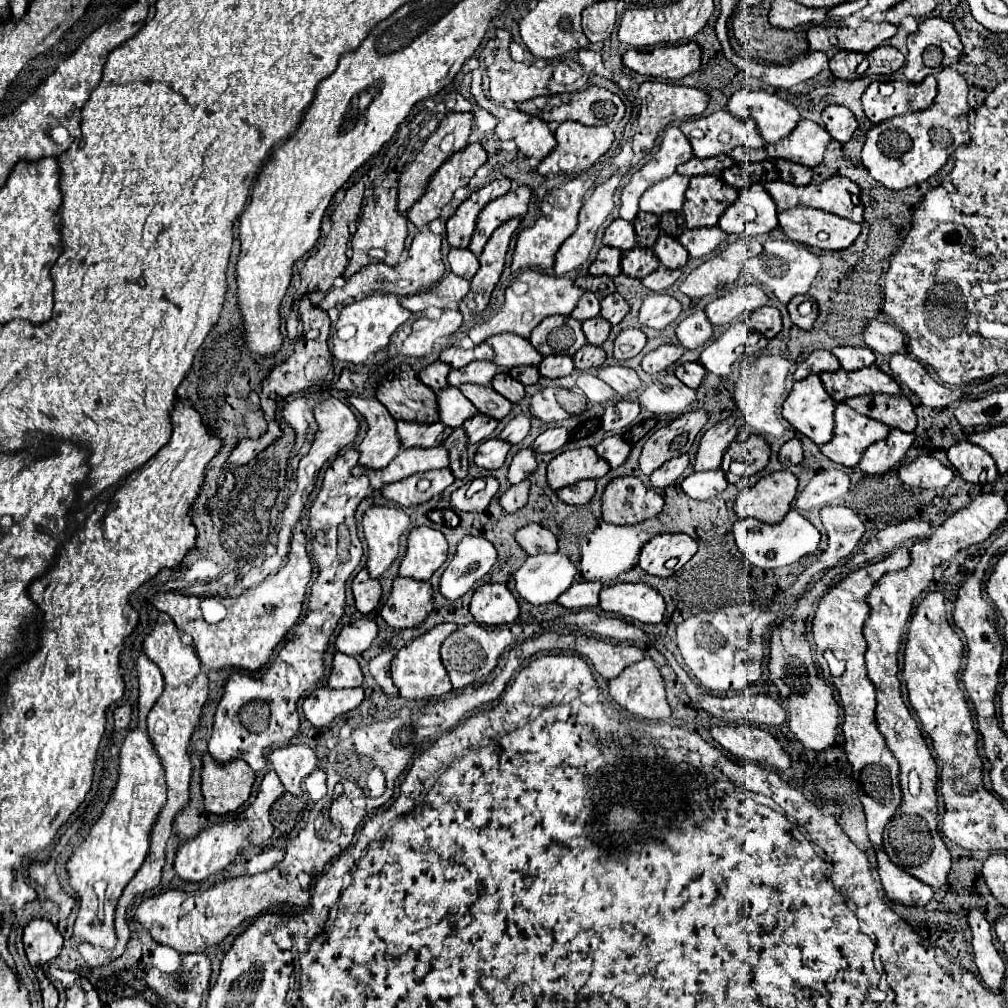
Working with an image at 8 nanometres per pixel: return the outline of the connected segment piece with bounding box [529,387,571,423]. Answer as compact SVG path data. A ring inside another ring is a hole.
M545 387L543 391L535 393L531 397L531 405L529 405L531 413L541 419L541 421L553 421L553 423L559 423L563 419L569 419L571 415L555 401L555 391L553 387Z

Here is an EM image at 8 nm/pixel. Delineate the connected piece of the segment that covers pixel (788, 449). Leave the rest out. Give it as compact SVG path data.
M799 439L787 441L779 451L779 461L781 461L783 467L793 467L793 465L801 463L801 459L803 459L803 449L801 449Z

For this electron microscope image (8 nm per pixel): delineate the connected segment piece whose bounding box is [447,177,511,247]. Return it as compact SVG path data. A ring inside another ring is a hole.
M503 177L503 179L497 179L497 181L481 187L475 193L471 193L471 197L467 201L463 201L457 207L455 215L447 221L447 241L449 241L449 245L451 247L467 247L469 241L471 241L471 235L475 231L477 215L481 213L481 209L489 201L505 195L509 189L511 189L511 181L507 177Z

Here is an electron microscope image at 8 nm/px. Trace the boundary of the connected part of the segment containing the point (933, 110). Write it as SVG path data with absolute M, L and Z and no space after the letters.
M945 67L937 73L939 91L929 109L921 113L907 113L901 117L887 119L879 125L873 125L865 135L865 145L861 151L861 163L867 173L887 189L905 189L923 183L935 175L949 159L955 149L955 139L969 143L967 133L967 83L953 69Z

